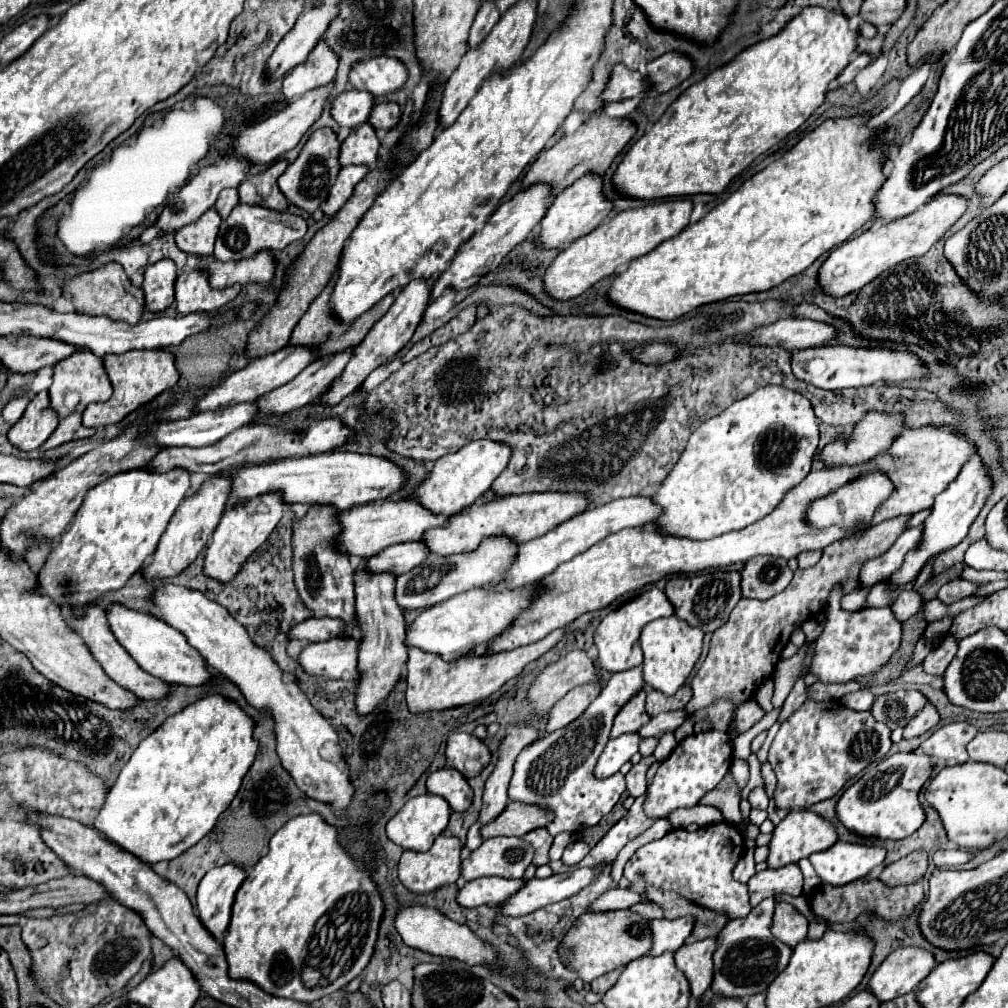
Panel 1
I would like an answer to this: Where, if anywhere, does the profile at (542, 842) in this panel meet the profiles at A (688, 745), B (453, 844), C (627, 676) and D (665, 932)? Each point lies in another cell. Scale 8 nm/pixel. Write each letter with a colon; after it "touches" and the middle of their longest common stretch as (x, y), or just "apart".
A: apart
B: apart
C: touches (549, 832)
D: apart

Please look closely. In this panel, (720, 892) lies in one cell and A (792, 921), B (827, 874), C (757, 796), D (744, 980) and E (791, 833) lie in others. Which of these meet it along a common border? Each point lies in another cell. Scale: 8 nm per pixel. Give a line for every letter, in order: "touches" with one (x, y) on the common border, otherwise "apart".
A: apart
B: apart
C: apart
D: touches (742, 916)
E: apart

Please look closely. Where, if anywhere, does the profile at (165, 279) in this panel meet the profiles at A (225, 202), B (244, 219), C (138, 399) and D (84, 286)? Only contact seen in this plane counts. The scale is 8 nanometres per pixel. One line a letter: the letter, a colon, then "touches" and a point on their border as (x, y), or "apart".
A: apart
B: apart
C: apart
D: touches (144, 297)

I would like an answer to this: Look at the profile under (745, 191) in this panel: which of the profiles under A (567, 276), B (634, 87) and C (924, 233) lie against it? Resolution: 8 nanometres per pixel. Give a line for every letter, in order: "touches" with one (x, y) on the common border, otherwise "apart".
A: touches (651, 250)
B: apart
C: touches (839, 245)

